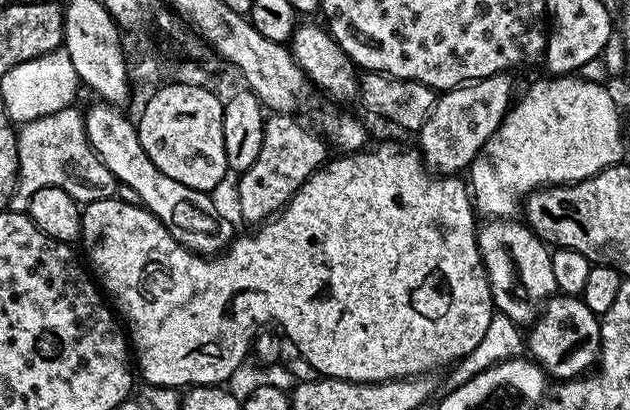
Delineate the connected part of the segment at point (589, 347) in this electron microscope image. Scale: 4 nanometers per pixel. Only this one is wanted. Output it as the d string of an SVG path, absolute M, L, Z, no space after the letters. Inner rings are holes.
M557 294L545 303L542 315L527 329L526 352L545 374L551 379L553 376L553 381L563 382L583 376L597 363L600 354L600 316L592 312L581 297Z

